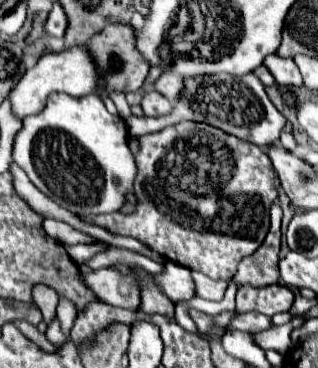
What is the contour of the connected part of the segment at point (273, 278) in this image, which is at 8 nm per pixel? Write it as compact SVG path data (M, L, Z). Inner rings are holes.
M275 202L271 206L271 228L269 228L269 234L265 238L265 242L259 246L259 250L255 250L251 256L245 256L241 262L239 262L239 270L235 274L235 282L237 284L253 284L253 286L267 286L267 284L277 284L279 282L279 252L281 252L281 228L282 222L282 210L279 208L279 202Z

